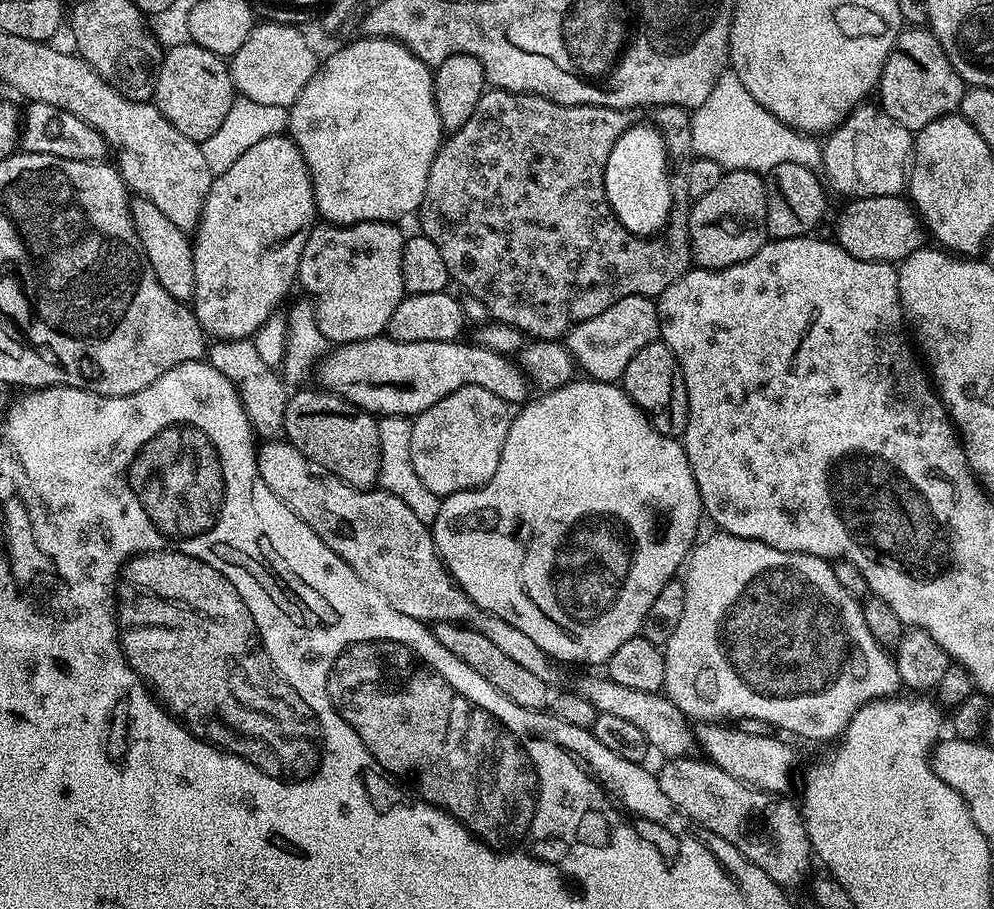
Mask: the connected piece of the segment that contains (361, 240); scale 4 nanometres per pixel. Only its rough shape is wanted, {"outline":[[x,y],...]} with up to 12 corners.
{"outline":[[320,222],[298,284],[339,346],[375,340],[406,295],[406,236]]}

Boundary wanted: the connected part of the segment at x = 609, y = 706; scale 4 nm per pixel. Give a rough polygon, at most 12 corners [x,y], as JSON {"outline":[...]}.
{"outline":[[607,675],[578,685],[597,713],[631,722],[661,757],[689,751],[694,728],[667,695]]}

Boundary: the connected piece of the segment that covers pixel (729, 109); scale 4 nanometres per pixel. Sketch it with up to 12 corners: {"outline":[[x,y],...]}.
{"outline":[[725,70],[691,118],[693,153],[767,174],[822,147]]}

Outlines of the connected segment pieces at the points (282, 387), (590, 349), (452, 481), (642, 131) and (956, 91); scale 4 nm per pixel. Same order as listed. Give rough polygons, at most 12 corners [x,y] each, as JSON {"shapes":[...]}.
{"shapes":[[[253,339],[215,341],[208,362],[235,386],[263,439],[290,395]],[[631,296],[568,329],[585,377],[616,382],[659,336],[656,300]],[[462,386],[412,420],[410,461],[443,498],[498,470],[513,409]],[[655,127],[627,128],[604,193],[627,232],[669,221],[670,157]],[[908,26],[886,58],[879,107],[915,134],[965,91],[938,38]]]}

